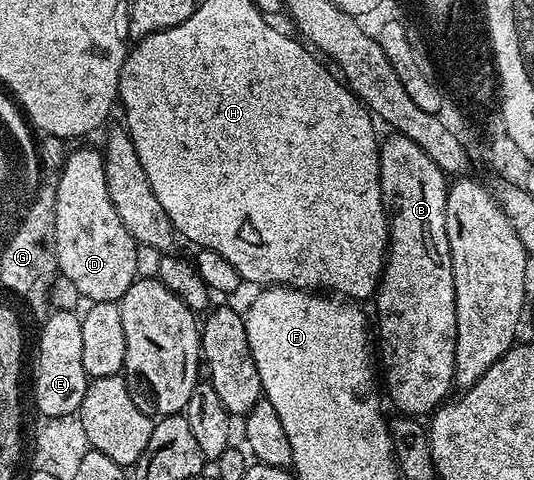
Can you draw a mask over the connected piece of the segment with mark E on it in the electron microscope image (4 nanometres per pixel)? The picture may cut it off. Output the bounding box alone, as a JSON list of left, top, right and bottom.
[34,310,90,417]

